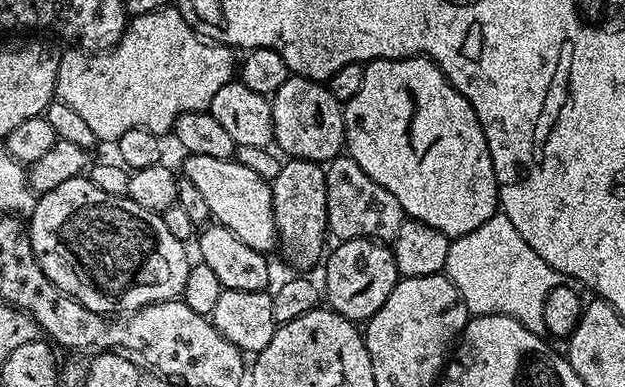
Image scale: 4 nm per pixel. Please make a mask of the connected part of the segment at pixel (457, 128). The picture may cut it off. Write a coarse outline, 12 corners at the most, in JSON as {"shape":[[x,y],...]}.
{"shape":[[433,60],[369,61],[344,148],[453,238],[499,211],[476,110]]}

